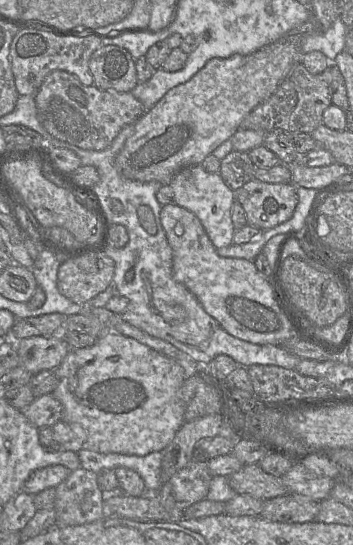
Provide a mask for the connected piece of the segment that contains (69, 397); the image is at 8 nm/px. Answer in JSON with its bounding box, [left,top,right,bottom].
[52,332,186,456]

